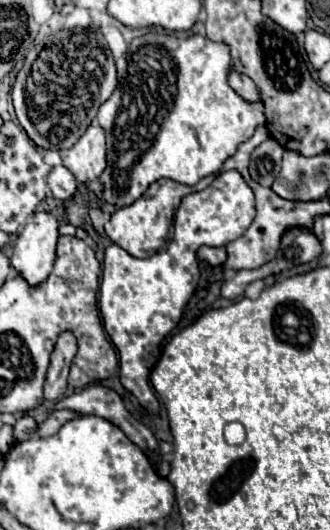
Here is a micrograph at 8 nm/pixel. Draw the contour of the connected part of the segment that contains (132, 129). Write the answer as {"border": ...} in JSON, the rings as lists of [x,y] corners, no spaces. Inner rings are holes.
{"border":[[[148,32],[140,38],[134,38],[128,46],[128,52],[122,56],[120,62],[116,62],[118,68],[118,86],[116,86],[116,94],[112,94],[112,98],[108,98],[108,102],[104,102],[104,106],[100,106],[98,110],[98,124],[102,126],[102,130],[106,132],[106,170],[100,176],[100,182],[104,186],[104,200],[108,204],[114,204],[118,208],[130,206],[132,202],[136,202],[152,182],[160,180],[160,178],[170,178],[174,182],[186,184],[186,186],[194,186],[200,178],[216,174],[222,170],[222,164],[226,158],[230,158],[236,148],[246,142],[254,130],[258,126],[264,124],[264,106],[254,106],[252,102],[240,98],[230,86],[228,86],[228,68],[230,68],[230,50],[224,42],[212,42],[206,36],[188,36],[188,38],[176,38],[170,34],[158,34],[158,32]]]}

